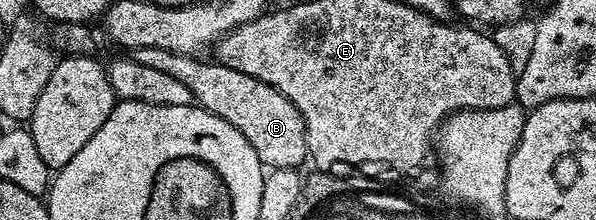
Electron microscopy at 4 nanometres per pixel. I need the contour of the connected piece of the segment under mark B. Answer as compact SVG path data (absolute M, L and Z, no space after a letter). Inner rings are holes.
M135 49L131 52L131 58L139 61L139 65L148 65L150 69L168 73L175 77L175 81L187 85L193 94L193 103L235 125L235 129L239 129L239 133L251 141L251 149L255 149L259 161L266 168L300 168L301 162L306 162L309 150L303 117L299 109L295 109L295 105L291 105L291 101L279 93L279 89L255 77L247 77L247 73L239 73L239 69L231 69L216 61L201 63L205 61L192 55L171 53L167 49Z

